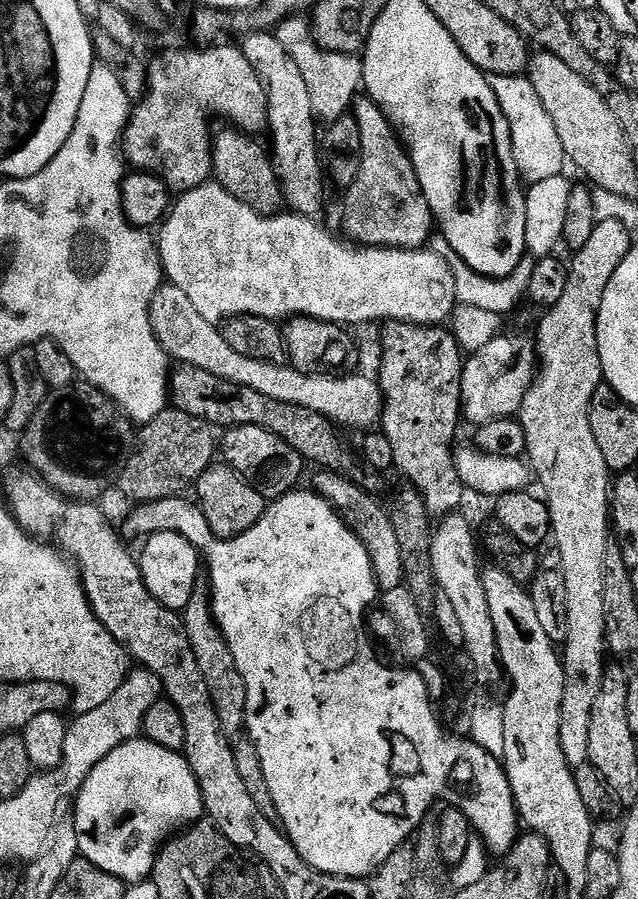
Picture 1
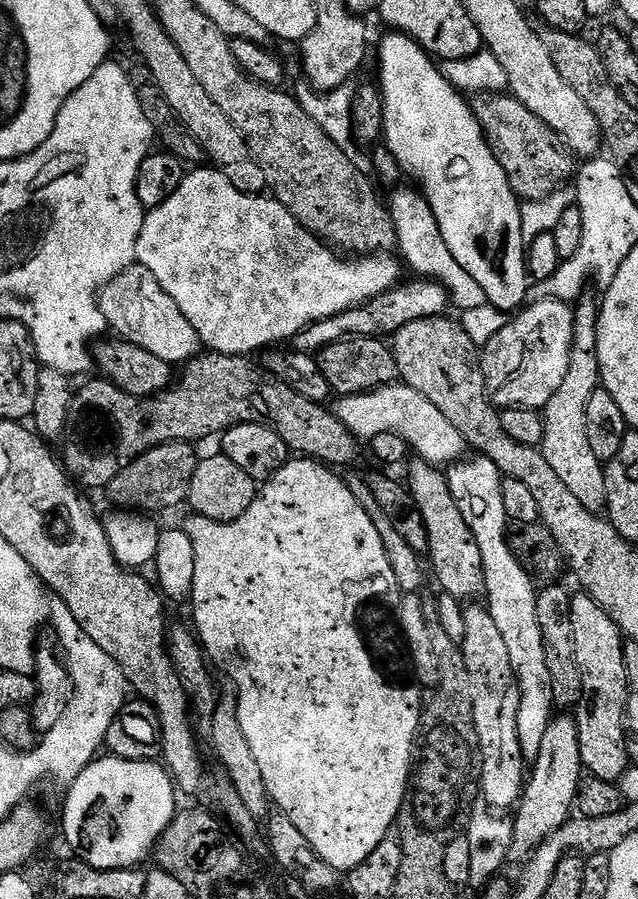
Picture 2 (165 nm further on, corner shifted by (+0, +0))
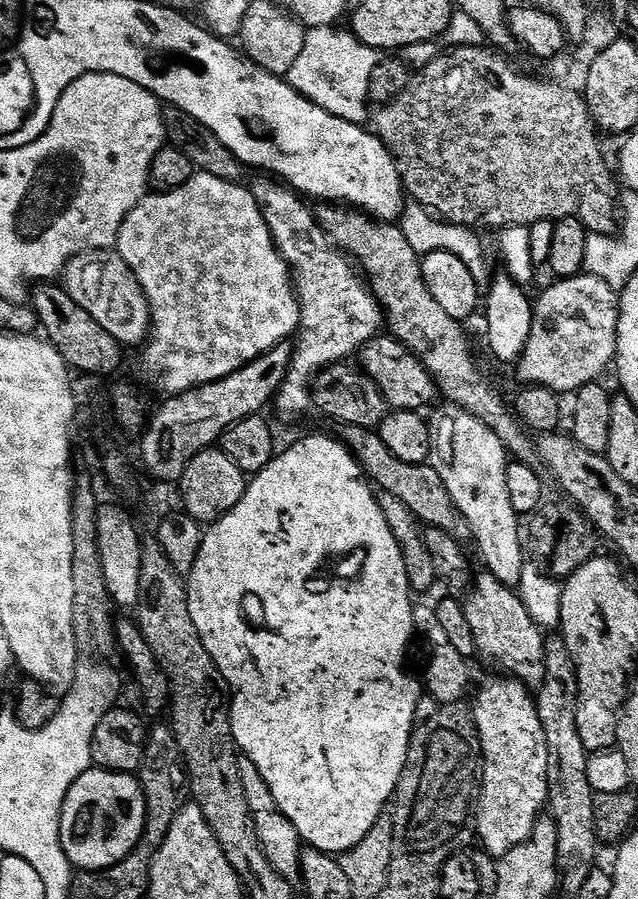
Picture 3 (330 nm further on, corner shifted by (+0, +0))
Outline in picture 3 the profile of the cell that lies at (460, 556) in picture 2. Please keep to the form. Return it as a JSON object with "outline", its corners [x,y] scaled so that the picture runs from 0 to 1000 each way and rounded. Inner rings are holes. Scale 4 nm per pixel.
{"outline":[[[752,634],[745,637],[743,652],[734,655],[724,671],[751,733],[766,734],[777,745],[828,762],[829,766],[845,766],[859,747],[853,736],[856,707],[826,681],[813,657],[781,647],[774,638]]]}

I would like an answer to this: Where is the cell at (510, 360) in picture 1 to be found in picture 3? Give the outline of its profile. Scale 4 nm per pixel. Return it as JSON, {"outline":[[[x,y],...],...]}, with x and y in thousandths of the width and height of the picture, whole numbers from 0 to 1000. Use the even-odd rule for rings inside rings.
{"outline":[[[911,305],[906,307],[893,307],[889,309],[873,310],[871,316],[865,316],[846,330],[839,330],[837,341],[834,344],[834,362],[831,363],[831,376],[824,380],[824,385],[818,389],[815,399],[807,402],[806,409],[809,409],[809,418],[821,429],[839,429],[842,432],[861,432],[868,434],[873,438],[900,438],[908,434],[914,427],[931,427],[942,422],[940,417],[947,413],[961,408],[966,399],[966,372],[969,365],[969,354],[972,353],[972,331],[967,321],[958,320],[944,309]]]}

